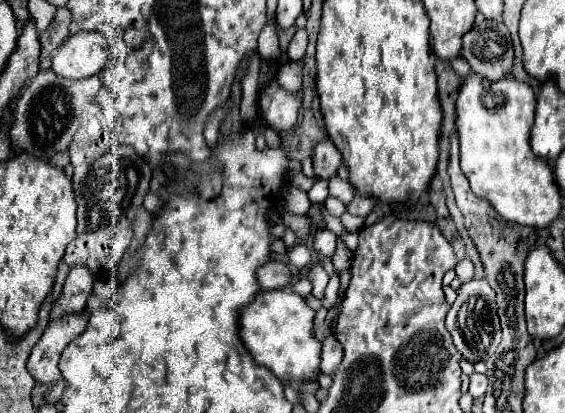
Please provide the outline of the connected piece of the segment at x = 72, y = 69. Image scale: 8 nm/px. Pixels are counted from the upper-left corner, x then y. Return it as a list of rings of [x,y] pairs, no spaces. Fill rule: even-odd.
[[[98,32],[70,36],[54,54],[52,70],[68,80],[82,80],[98,74],[108,60],[108,42]]]

